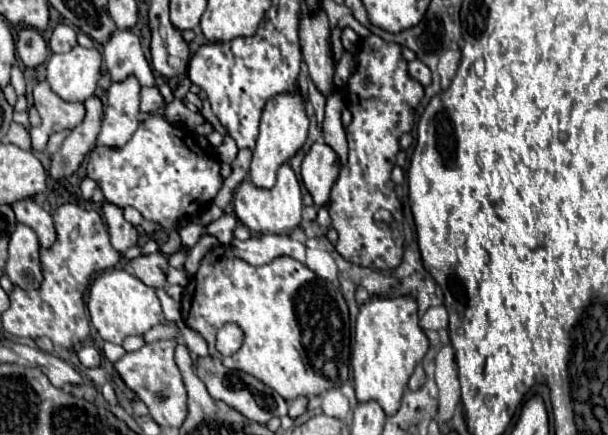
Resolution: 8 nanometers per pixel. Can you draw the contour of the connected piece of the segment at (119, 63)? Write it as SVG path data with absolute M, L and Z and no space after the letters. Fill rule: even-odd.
M115 29L103 45L103 61L113 81L135 75L141 85L155 85L153 71L143 55L141 39L131 29Z

